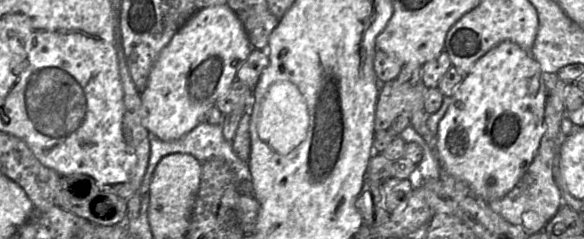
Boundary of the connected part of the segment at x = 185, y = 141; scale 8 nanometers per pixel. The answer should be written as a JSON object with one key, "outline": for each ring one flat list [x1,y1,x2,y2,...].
{"outline":[[202,121,190,132,188,132,187,134,176,140,163,141,150,134,149,161,145,175,139,187,141,198,144,194,149,193,150,191,151,180,158,162,161,160,161,158,171,153,190,154,194,156,201,163,211,158,222,158,232,167,238,180,244,179,252,182,252,176,249,170,248,163,239,159,238,156,234,153,231,141,226,140,223,136,222,124,209,124,205,121]]}

